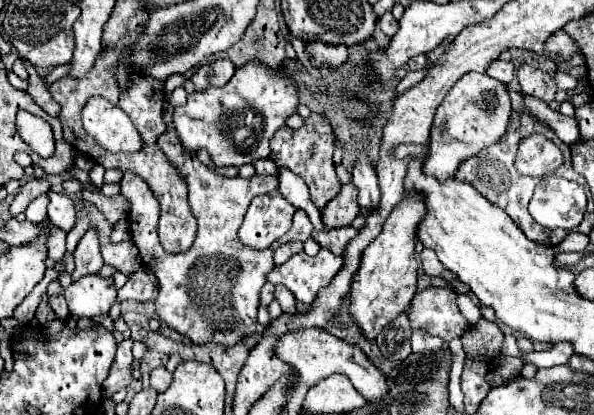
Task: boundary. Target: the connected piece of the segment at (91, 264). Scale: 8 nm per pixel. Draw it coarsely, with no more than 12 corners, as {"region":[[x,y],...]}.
{"region":[[90,228],[76,246],[72,280],[96,274],[104,260]]}

